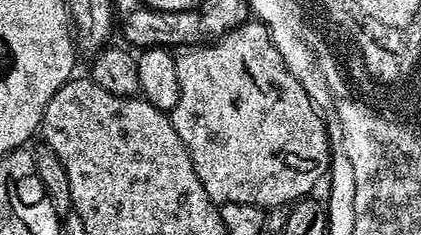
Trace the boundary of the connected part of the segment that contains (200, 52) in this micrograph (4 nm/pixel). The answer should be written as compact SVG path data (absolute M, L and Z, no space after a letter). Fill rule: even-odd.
M247 21L240 26L229 31L216 40L211 45L201 45L195 49L188 49L177 58L178 65L178 101L176 108L171 111L170 118L178 137L186 145L190 153L190 161L206 189L206 193L211 197L212 202L219 205L221 203L249 203L255 207L265 209L281 207L284 204L293 204L297 199L311 196L314 185L318 177L326 174L330 167L330 143L328 147L328 131L324 128L324 123L320 120L320 115L316 112L313 96L309 88L303 82L295 79L293 69L284 64L284 58L280 55L275 42L268 30L267 23L259 21Z

